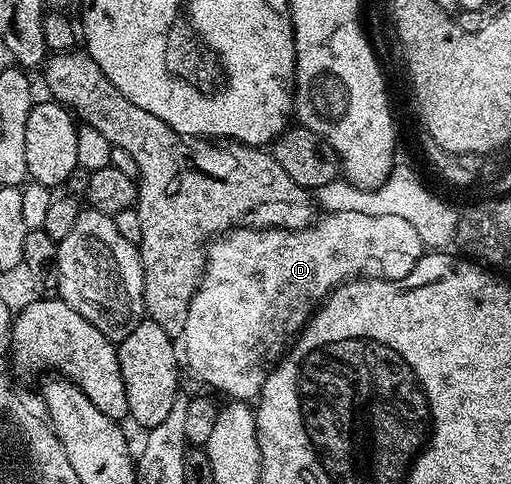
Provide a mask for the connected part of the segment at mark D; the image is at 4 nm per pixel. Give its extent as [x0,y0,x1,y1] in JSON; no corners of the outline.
[179,213,422,400]

